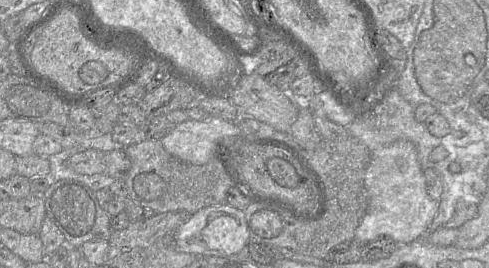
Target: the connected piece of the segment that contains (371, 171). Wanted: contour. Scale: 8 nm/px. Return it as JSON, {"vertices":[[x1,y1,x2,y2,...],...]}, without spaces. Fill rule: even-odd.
{"vertices":[[398,140,373,150,365,170,364,185,368,193,368,208,354,239,369,242,377,238,391,238,397,244,409,244,428,233,438,202,427,193,417,149,412,142]]}

